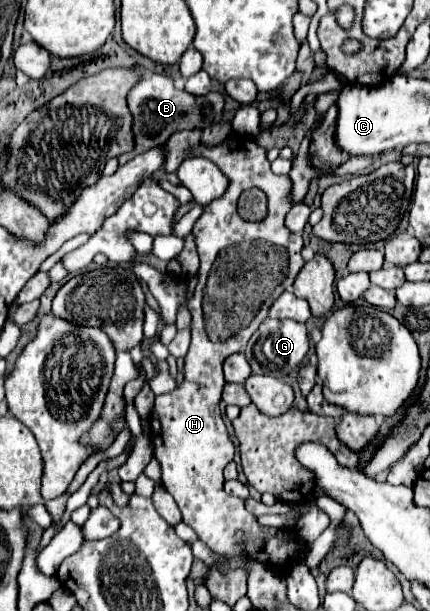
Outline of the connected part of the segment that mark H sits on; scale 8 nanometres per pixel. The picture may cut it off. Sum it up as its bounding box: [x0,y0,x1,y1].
[151,133,305,569]

